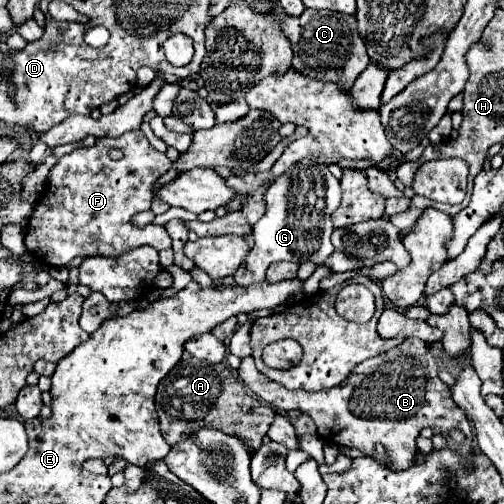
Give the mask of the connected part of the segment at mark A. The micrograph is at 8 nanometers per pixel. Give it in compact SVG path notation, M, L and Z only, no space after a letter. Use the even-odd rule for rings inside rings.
M195 357L189 361L179 361L159 383L155 407L159 413L161 433L169 445L175 445L179 439L191 435L199 427L215 427L245 439L251 451L259 449L275 413L267 403L257 401L253 395L249 395L249 391L245 391L245 385L237 379L233 369L223 363L211 365Z

